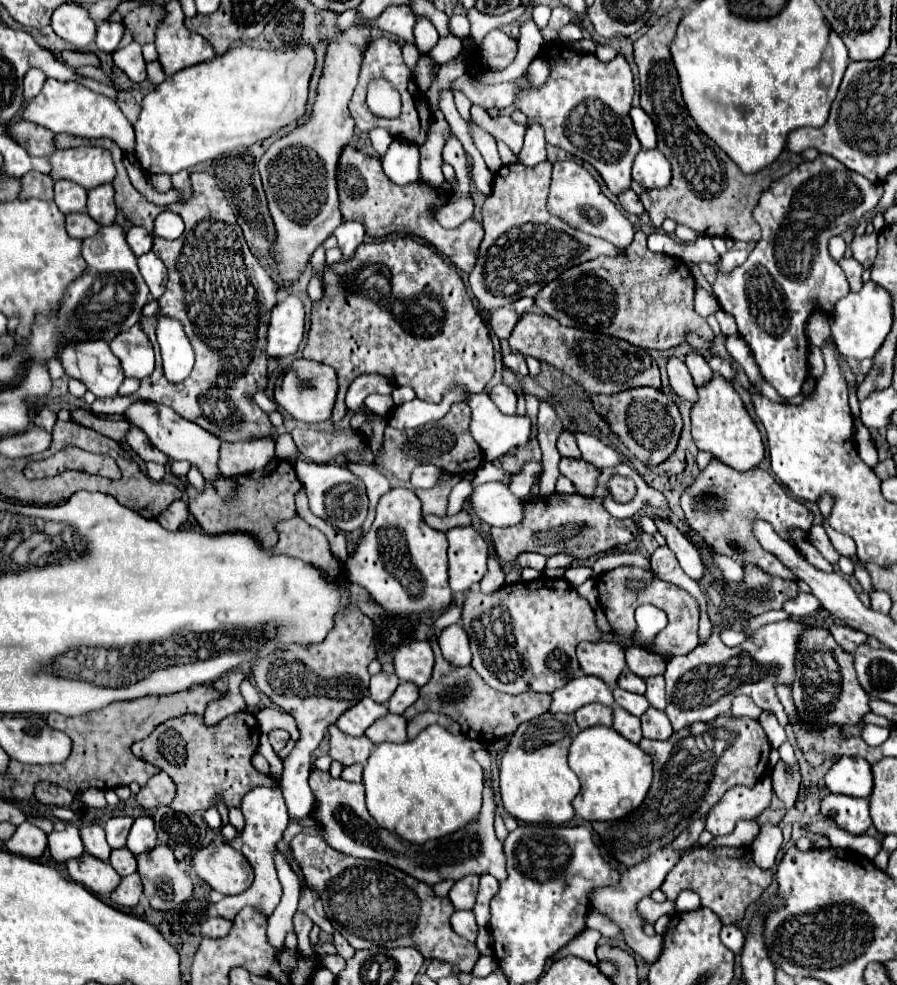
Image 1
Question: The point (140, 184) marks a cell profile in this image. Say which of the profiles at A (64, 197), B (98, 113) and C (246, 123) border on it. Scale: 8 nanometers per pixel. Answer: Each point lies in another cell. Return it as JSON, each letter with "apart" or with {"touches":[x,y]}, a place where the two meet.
{"A":"apart","B":{"touches":[129,151]},"C":{"touches":[140,166]}}

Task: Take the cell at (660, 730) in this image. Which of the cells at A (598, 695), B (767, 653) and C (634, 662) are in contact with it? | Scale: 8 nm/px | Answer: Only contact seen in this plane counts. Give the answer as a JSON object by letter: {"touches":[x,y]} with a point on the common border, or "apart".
{"A":"apart","B":{"touches":[669,720]},"C":"apart"}

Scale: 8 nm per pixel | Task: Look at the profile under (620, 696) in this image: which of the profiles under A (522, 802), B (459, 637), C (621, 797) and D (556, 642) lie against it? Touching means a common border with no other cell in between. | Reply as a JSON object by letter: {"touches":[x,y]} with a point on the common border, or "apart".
{"A":"apart","B":"apart","C":"apart","D":"apart"}

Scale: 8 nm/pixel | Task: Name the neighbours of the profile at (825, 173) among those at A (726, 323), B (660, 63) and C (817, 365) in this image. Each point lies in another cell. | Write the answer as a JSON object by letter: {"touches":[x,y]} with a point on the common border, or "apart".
{"A":{"touches":[732,316]},"B":{"touches":[761,194]},"C":{"touches":[808,360]}}

